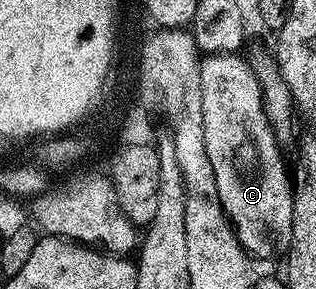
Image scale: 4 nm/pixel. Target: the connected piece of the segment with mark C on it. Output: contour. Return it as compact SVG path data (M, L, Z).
M238 54L209 55L199 63L198 70L198 95L202 97L202 123L204 124L204 148L208 152L208 164L212 164L212 172L216 180L218 189L218 199L222 201L222 209L225 210L230 225L237 230L236 237L246 248L247 254L258 258L270 258L277 250L285 251L290 245L290 225L292 224L292 208L294 207L294 183L291 171L288 169L288 158L282 155L282 150L278 147L279 135L275 134L273 124L266 114L266 104L262 95L262 88L258 83L258 75L255 73L253 65L240 58Z

